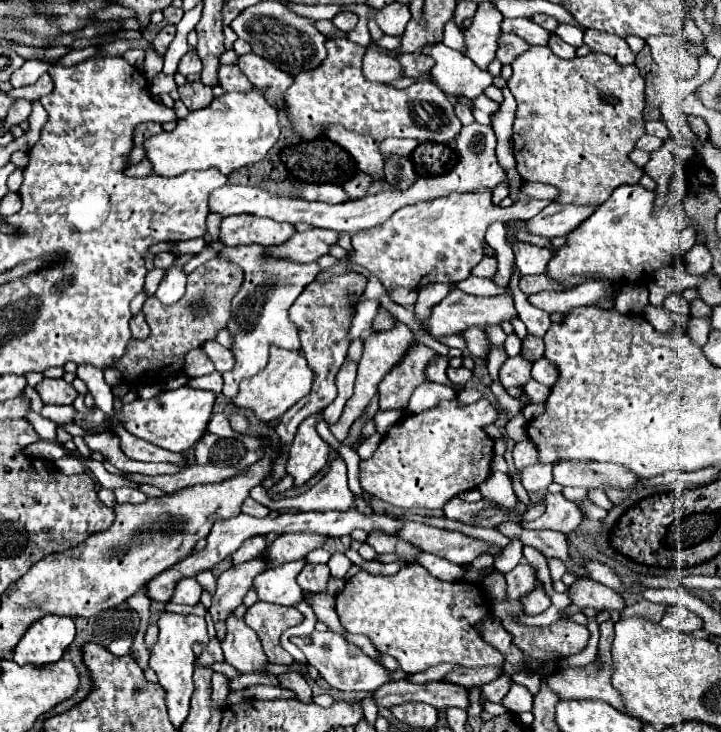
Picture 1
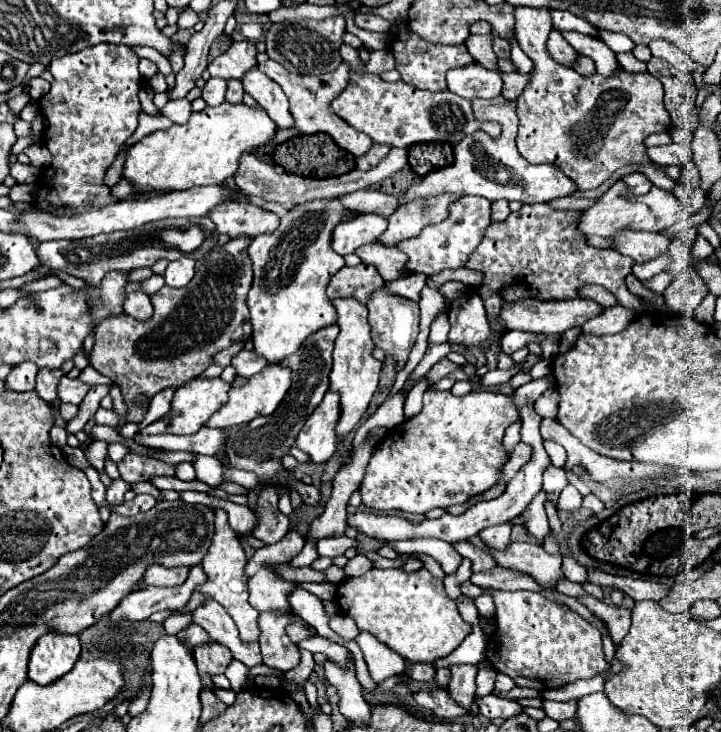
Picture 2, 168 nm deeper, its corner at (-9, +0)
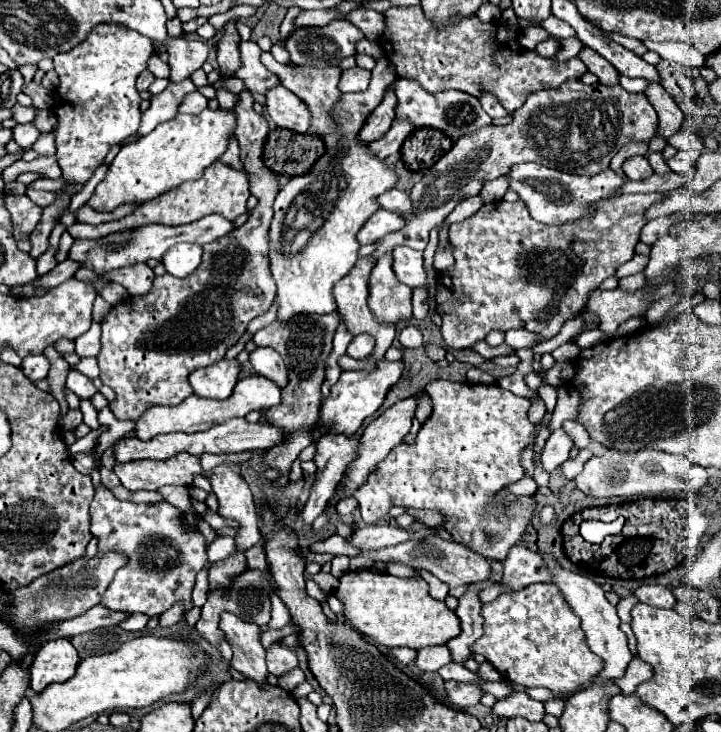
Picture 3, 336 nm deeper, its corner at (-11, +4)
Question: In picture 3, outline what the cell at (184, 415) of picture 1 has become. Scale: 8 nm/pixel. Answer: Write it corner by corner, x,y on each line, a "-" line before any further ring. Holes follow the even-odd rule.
223,359
211,367
197,369
189,375
189,383
199,397
227,399
239,379
241,365
237,359

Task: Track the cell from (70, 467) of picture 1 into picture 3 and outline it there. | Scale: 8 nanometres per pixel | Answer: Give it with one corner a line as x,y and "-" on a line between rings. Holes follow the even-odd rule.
99,487
91,501
91,533
97,539
99,555
105,553
121,553
127,557
125,567
115,573
115,579
107,587
101,597
101,605
111,611
123,613
145,613
149,617
157,617
171,609
177,601
183,601
185,613
191,611
191,591
195,585
195,575
207,565
207,541
203,533
195,527
183,527
183,511
169,503
155,505
137,505
129,501
119,501
107,487

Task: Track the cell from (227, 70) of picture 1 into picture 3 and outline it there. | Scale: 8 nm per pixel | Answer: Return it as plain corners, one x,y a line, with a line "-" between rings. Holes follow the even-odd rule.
283,85
273,87
265,95
265,107
277,127
289,129
295,133
309,131
311,113
307,111
307,105
295,93
287,91

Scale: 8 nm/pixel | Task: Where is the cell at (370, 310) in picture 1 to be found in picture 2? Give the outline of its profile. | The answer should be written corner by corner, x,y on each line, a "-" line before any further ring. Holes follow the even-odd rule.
413,273
413,275
405,275
393,281
385,283
385,289
393,295
401,295
409,301
421,301
421,291
427,285
427,275
423,273

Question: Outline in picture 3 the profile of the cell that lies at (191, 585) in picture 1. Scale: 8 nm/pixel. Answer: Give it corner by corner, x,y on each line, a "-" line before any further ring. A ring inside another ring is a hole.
223,613
221,629
233,647
231,667
247,679
265,685
269,671
265,665
265,649
259,641
259,627
255,623
245,623
231,613

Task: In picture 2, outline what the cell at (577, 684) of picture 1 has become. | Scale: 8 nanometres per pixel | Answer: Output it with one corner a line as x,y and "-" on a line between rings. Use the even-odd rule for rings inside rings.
595,597
589,599
587,607
607,623
607,629
611,633
613,643
619,643
629,629
629,621
631,621
631,611
627,607
619,607
619,605
605,605
603,601
597,601

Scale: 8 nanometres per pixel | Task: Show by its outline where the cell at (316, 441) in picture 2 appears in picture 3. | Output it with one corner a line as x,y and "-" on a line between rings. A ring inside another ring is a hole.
383,359
371,371
343,371
339,381
331,387
331,395
325,399
321,407
321,421
331,423
331,433
353,435
367,417
371,417
385,401
387,391
401,379
403,361
387,361

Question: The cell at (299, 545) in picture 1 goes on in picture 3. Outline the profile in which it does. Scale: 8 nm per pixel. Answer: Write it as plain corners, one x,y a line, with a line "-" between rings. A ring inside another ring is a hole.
415,397
403,399
403,401
395,403
393,407
389,407
383,415
379,415
377,419
373,419
373,421
363,429
361,447
359,447
359,457
351,463
351,467
349,467
349,471
347,471
345,479
343,479
343,483
339,485
339,491
343,493
341,497
353,495
355,489
363,485
363,481
367,479
367,475
369,475
371,471
375,471
377,463
379,463
381,459
385,459
387,453
389,453
395,445
401,443
401,439
403,439
403,437
409,433
409,429
411,429
411,423
413,423
413,417
415,417
417,403
419,403
419,399
415,399

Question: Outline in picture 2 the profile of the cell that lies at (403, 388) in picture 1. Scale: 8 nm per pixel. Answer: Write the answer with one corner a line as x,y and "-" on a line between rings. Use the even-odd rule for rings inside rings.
379,289
369,301
369,325
371,325
371,337
377,347
381,347
387,355
395,359
395,369
401,371
409,359
409,353
413,351
417,333
419,333
419,305
415,301
397,297
397,295
387,295
385,289

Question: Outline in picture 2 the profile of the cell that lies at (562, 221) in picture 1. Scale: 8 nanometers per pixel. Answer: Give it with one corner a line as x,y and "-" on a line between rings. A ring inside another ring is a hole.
619,179
615,181
615,185
603,193
603,197
599,197
591,207
581,209
579,211
579,221
577,221
577,231
581,231
581,235
613,235
617,229
621,227
631,227
631,229
643,229
643,231
663,231
669,225
677,223
679,219
683,219
683,209
685,205
673,195
667,193
659,187
651,187
651,191
647,195
641,197
633,197
625,183

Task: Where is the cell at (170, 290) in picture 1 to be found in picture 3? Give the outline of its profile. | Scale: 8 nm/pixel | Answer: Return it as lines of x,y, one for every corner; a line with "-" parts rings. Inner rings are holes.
179,243
171,247
171,251
167,251
167,255
163,255
161,261
167,273
175,277
185,277
199,267
201,255
203,255
203,247
199,247
199,243

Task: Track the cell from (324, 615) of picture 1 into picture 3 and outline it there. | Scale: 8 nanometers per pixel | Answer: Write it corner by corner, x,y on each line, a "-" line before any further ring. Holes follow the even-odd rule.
395,647
391,651
391,657
397,659
399,663
411,663
417,657
417,651
415,649
407,649
407,647

